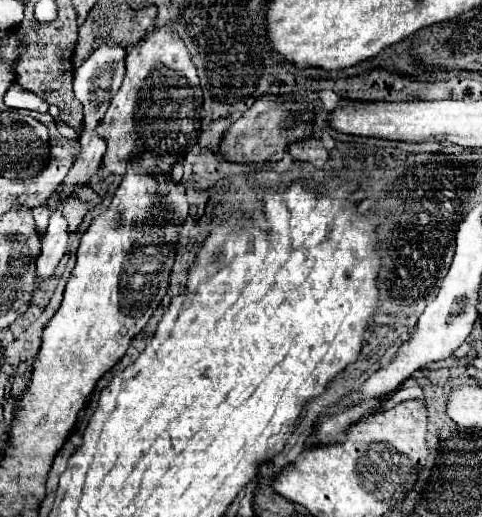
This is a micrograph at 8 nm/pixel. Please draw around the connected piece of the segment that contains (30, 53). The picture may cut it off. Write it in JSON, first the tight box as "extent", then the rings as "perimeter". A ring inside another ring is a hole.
{"extent":[16,22,82,132],"perimeter":[[[78,22],[60,24],[60,28],[44,30],[16,30],[22,40],[22,56],[18,56],[16,72],[22,88],[40,94],[48,104],[60,108],[60,120],[70,124],[76,132],[82,130],[82,102],[72,92],[72,50],[78,40]]]}

